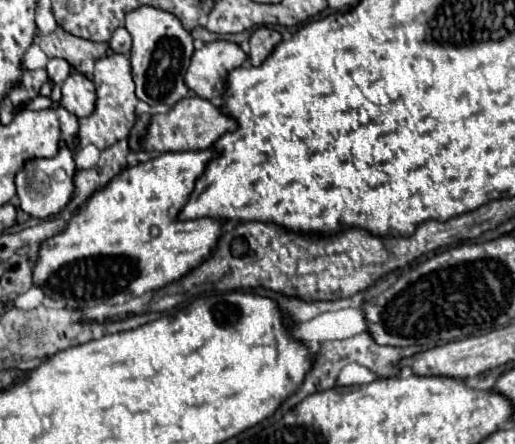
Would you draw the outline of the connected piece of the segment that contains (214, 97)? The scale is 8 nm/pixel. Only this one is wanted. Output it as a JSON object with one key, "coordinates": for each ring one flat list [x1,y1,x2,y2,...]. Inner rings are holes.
{"coordinates":[[212,41,194,51,190,67,184,75,184,83,198,97,216,103,222,97,222,75,240,67,246,61,246,53,230,41]]}

